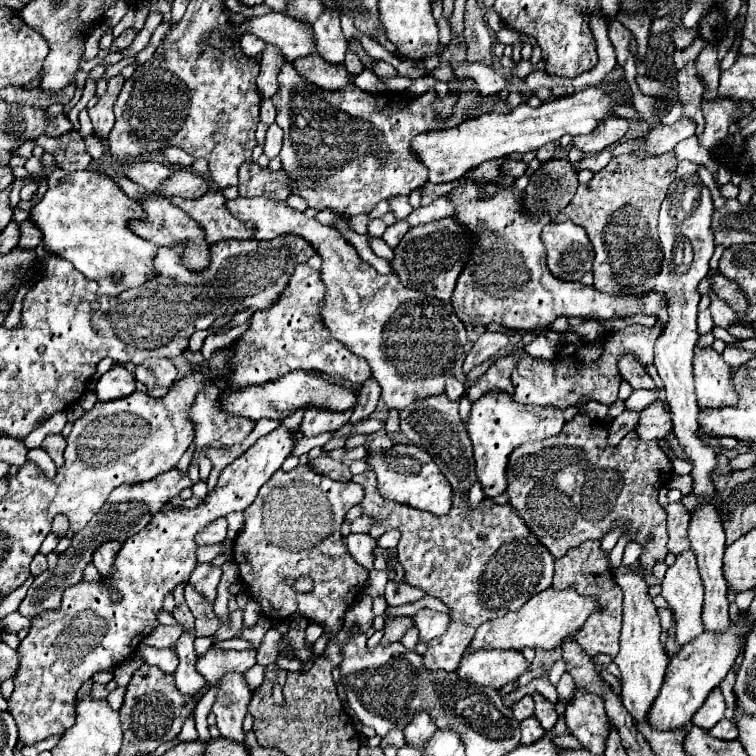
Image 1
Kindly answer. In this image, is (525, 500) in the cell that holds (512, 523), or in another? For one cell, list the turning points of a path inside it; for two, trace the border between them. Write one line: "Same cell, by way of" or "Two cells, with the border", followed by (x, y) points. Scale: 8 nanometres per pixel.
Two cells, with the border (509, 503), (516, 508), (518, 514), (525, 520), (526, 526), (538, 537), (538, 540), (550, 551), (550, 554), (555, 559)

